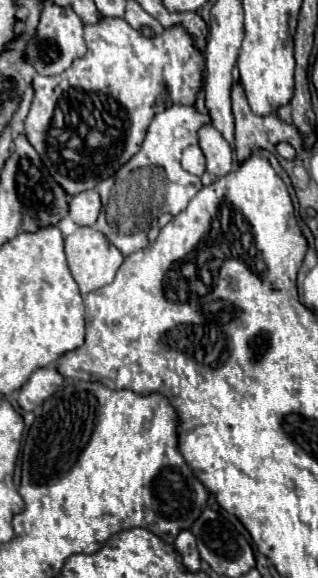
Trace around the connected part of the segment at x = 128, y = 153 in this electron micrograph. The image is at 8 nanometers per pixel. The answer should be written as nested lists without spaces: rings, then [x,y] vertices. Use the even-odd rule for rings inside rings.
[[[102,18],[98,24],[84,26],[84,36],[88,44],[86,56],[72,62],[64,74],[32,78],[34,98],[24,120],[28,142],[68,196],[92,190],[100,180],[114,176],[140,150],[156,112],[172,104],[194,106],[206,70],[204,54],[194,46],[192,36],[182,26],[172,26],[160,36],[144,38],[128,22]]]

